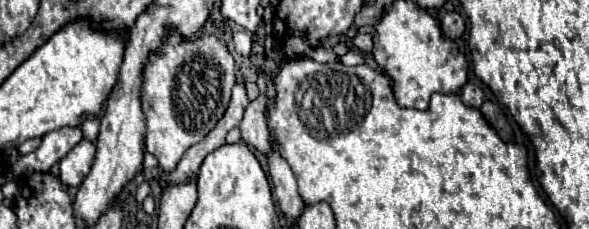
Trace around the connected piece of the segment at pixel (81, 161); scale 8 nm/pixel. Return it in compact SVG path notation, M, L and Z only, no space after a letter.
M82 139L62 161L60 161L60 181L66 187L78 187L88 175L94 161L94 143Z

